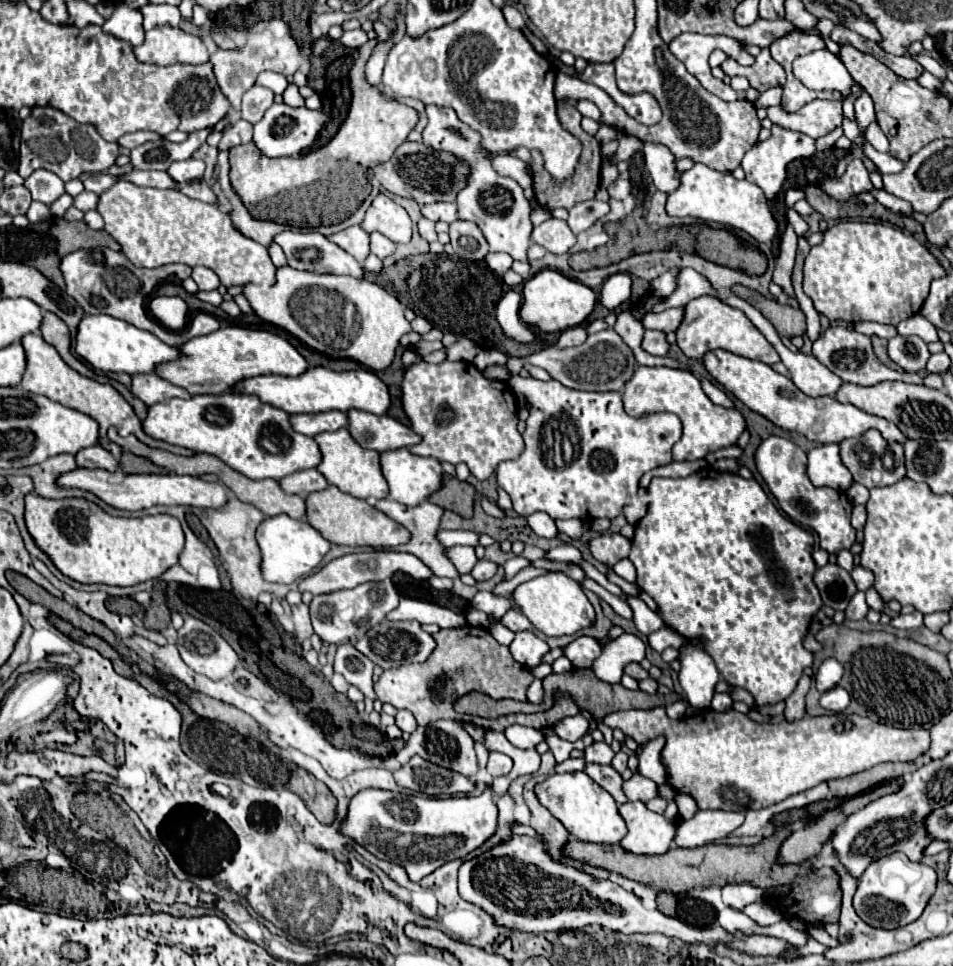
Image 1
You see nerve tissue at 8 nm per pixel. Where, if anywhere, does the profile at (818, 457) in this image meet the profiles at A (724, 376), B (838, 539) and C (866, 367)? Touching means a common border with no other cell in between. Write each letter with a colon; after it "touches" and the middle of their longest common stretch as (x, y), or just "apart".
A: touches (827, 443)
B: touches (816, 485)
C: apart

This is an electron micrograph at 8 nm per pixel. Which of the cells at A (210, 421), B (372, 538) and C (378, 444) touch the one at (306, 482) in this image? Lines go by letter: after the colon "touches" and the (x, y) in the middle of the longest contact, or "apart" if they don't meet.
A: touches (296, 471)
B: touches (318, 490)
C: apart

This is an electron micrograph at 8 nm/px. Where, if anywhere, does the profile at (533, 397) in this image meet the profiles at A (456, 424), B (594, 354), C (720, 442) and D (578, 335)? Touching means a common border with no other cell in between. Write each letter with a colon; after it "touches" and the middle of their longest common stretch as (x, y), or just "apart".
A: touches (513, 458)
B: touches (584, 390)
C: touches (653, 414)
D: apart

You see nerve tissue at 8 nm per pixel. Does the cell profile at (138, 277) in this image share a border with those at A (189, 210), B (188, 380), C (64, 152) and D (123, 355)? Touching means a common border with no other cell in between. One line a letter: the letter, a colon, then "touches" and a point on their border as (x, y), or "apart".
A: touches (153, 267)
B: touches (201, 335)
C: apart
D: touches (135, 327)

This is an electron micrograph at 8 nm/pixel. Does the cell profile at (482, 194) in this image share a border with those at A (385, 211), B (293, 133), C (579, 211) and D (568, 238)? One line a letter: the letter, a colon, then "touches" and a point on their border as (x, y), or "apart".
A: apart
B: apart
C: apart
D: touches (530, 234)

